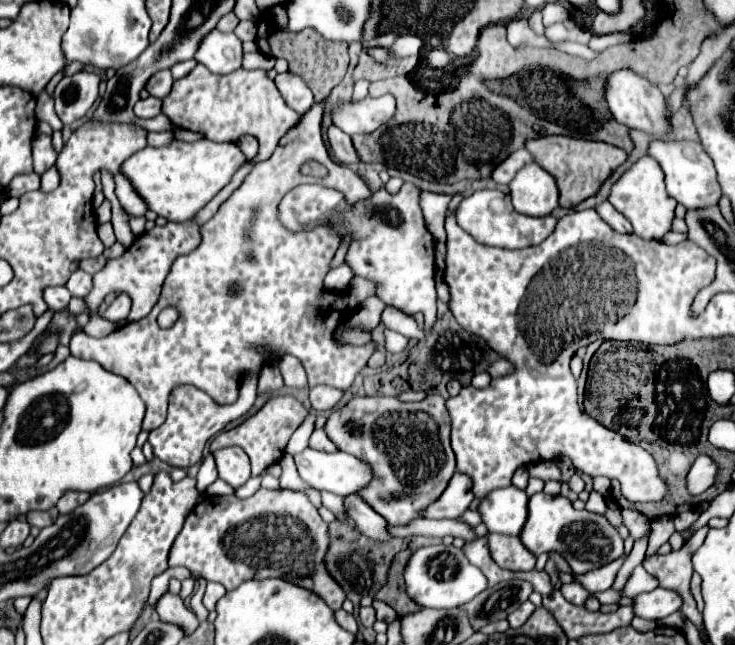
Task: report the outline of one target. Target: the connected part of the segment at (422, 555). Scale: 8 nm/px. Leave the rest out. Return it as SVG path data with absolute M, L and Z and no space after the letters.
M423 546L417 548L409 564L403 572L405 578L405 592L409 598L425 608L457 608L473 600L479 592L487 588L487 578L479 568L475 568L465 554L455 546Z

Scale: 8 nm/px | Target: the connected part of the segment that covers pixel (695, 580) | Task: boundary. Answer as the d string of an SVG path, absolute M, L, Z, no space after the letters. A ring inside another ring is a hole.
M696 572L693 573L691 580L691 593L696 601L697 609L700 613L704 610L704 601L701 594L701 577Z

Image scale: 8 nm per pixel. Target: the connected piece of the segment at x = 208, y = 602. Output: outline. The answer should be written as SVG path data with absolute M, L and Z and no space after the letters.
M207 582L207 588L205 588L205 596L203 596L203 604L207 610L215 610L215 604L217 600L225 594L225 586L219 584L219 582Z

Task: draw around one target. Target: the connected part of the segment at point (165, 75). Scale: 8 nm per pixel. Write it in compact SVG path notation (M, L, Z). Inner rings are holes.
M161 70L161 72L155 72L155 74L149 78L149 84L147 84L145 88L147 88L147 92L149 92L151 96L165 98L165 96L171 92L171 86L173 86L171 70Z

